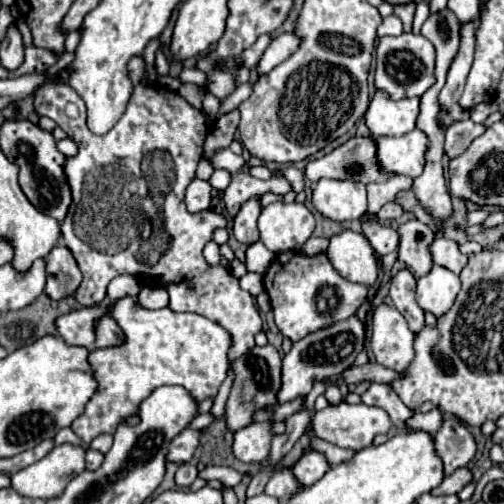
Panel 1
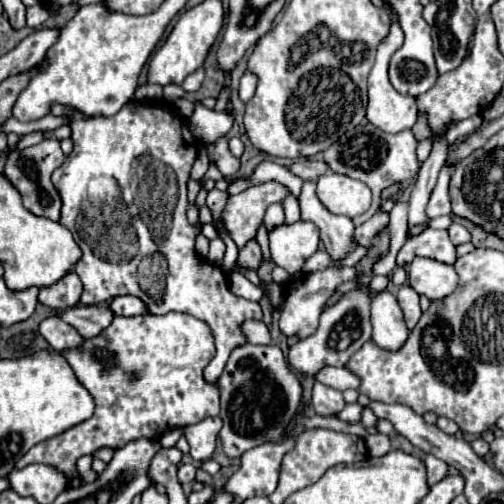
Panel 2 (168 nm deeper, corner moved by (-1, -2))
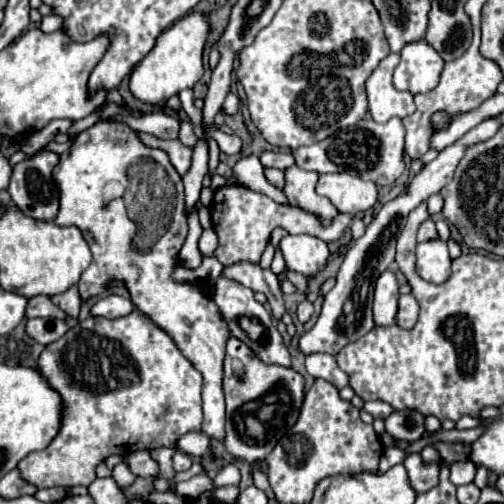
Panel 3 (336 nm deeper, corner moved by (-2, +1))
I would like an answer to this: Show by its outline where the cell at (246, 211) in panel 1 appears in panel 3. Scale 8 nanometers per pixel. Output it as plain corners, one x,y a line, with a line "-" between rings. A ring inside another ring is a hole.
235,263
235,267
223,267
223,275
235,279
253,291
263,291
273,309
273,317
279,319
283,313
283,299
277,275
271,269
261,269
257,263

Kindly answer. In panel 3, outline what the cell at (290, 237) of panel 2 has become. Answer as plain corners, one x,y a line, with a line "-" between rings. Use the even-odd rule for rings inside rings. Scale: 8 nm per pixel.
285,235
279,251
285,257
285,265
303,275
317,273
329,257
327,243
315,235

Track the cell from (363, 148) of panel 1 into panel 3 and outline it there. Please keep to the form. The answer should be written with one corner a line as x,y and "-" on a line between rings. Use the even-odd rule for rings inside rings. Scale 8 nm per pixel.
267,151
259,159
261,159
263,167
287,169
287,167
293,167
295,165
295,157
291,153
285,153
285,151

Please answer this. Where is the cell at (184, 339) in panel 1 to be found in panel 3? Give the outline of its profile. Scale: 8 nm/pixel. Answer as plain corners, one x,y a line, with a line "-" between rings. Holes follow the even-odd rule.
133,309
127,317
119,319
87,317
77,321
69,333
45,347
39,357
39,369
49,385
61,393
65,407
61,431
51,445
43,451
33,451
17,465
23,479
39,489
89,485
95,479
95,467
109,455
127,457
141,449
175,447
183,433
201,429
203,401
199,371
195,371
193,363
175,347
175,343
171,343
171,335
159,331
159,327
155,327
155,323
139,309

